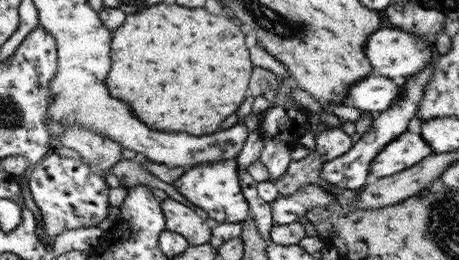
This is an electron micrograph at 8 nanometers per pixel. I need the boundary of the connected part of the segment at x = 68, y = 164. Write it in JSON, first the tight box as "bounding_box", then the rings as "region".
{"bounding_box":[28,153,111,238],"region":[[[48,153],[28,173],[28,189],[42,211],[46,235],[56,238],[68,229],[96,227],[106,219],[111,205],[108,201],[110,187],[99,174],[93,173],[81,158],[62,157]]]}

